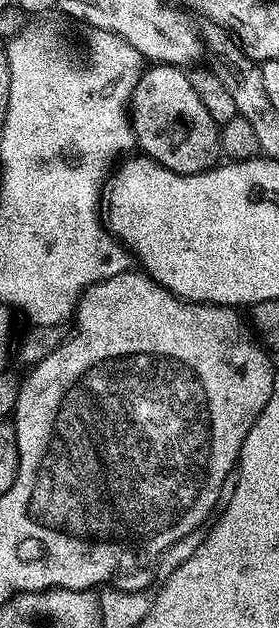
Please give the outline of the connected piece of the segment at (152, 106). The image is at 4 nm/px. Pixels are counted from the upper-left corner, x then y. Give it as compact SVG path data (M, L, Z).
M155 63L144 68L135 90L131 92L129 120L131 132L135 135L135 145L138 148L143 148L140 150L146 156L161 163L169 171L174 173L204 173L206 169L215 168L220 160L220 126L216 125L213 115L209 115L209 111L205 111L201 98L193 91L187 73L180 66Z

